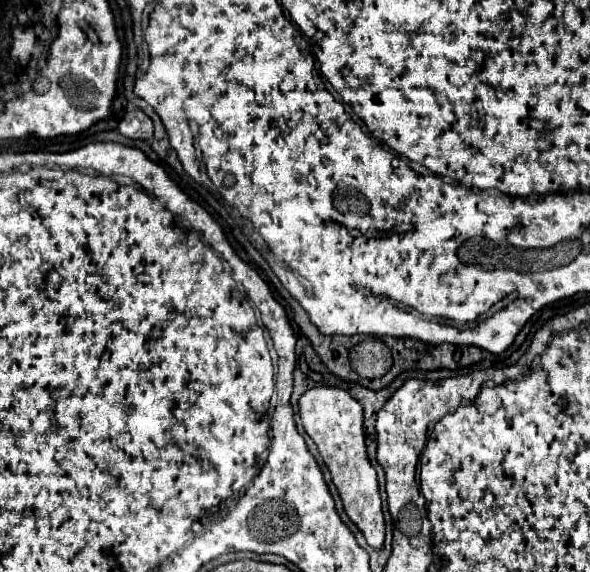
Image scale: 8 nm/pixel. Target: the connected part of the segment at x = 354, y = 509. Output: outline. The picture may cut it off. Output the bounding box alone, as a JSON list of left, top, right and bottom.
[299,386,385,550]

